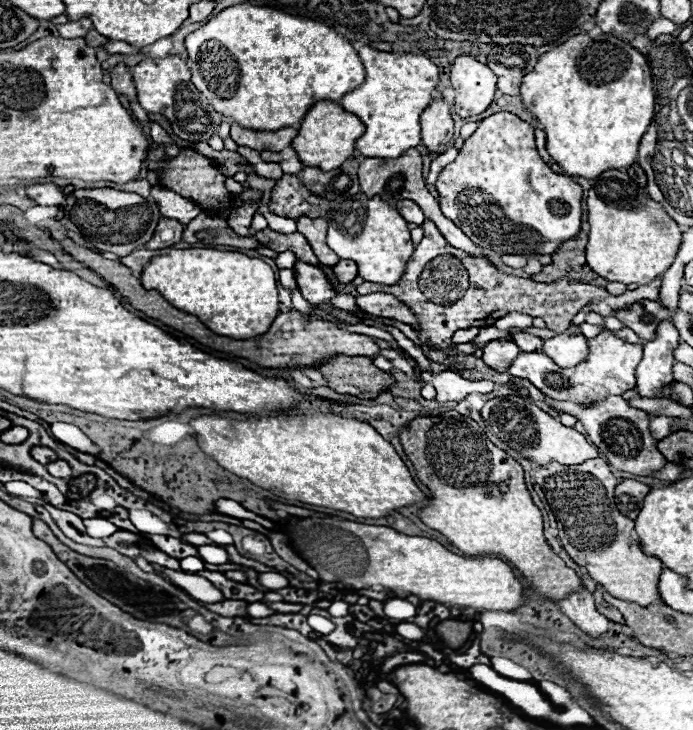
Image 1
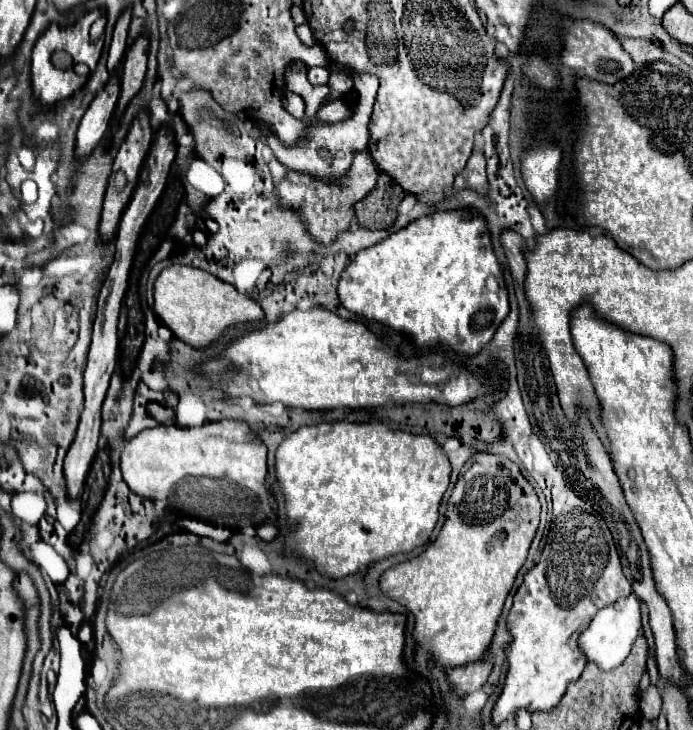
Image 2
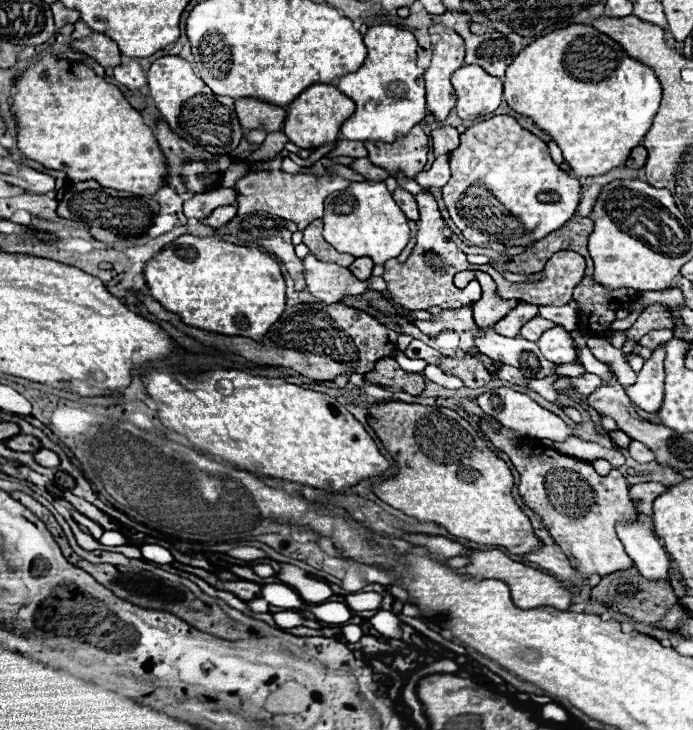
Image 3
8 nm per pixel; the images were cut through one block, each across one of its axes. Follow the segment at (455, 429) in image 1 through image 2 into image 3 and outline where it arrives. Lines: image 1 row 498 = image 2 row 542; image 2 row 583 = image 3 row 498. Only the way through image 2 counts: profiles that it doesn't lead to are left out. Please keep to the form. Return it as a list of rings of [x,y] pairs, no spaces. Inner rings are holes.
[[[390,400],[368,408],[368,424],[398,462],[398,474],[374,486],[382,502],[420,522],[436,522],[458,538],[504,546],[518,556],[544,546],[512,498],[514,476],[510,468],[460,414],[450,408]]]

